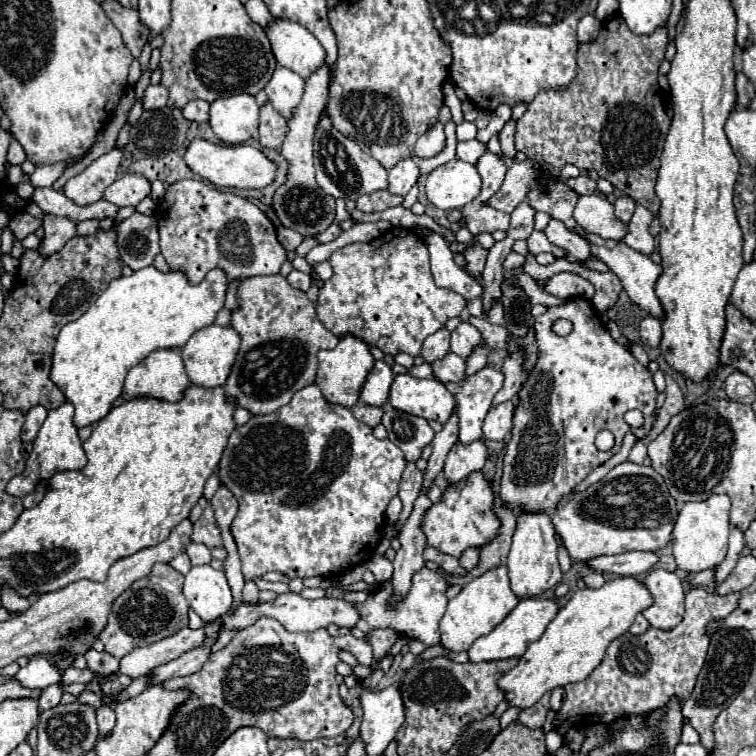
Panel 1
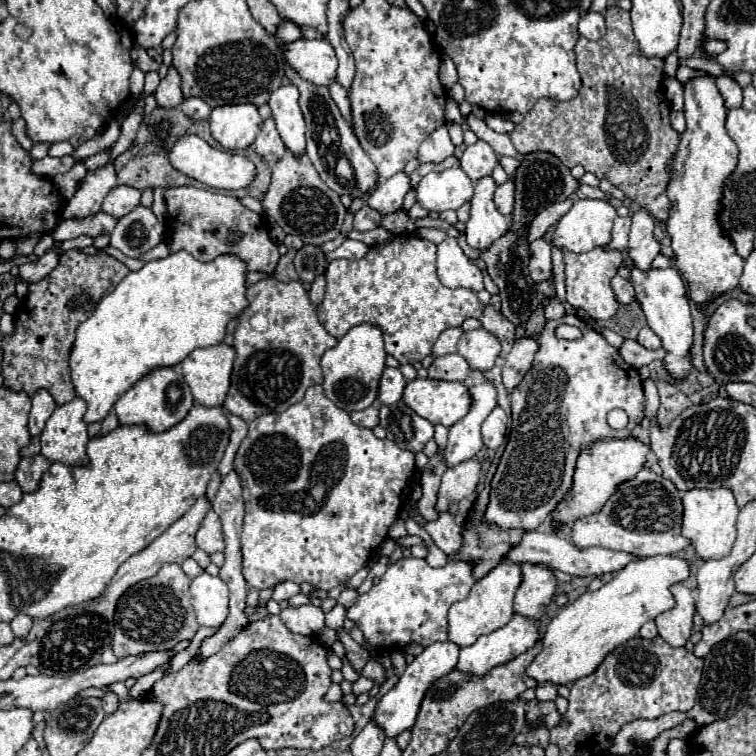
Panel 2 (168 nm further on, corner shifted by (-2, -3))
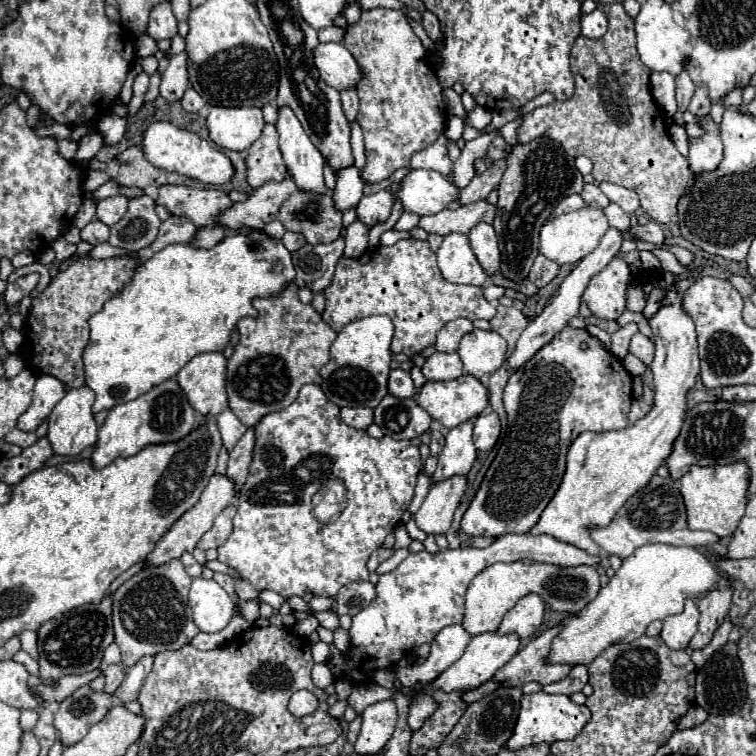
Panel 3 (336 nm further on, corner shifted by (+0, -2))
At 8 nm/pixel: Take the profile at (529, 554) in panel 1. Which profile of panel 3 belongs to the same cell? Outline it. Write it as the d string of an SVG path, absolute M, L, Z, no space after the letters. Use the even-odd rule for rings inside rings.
M529 595L523 597L501 621L497 633L499 635L507 635L507 633L515 633L519 635L519 639L527 639L531 637L541 621L543 621L543 613L545 613L545 603L541 601L541 597L537 595Z

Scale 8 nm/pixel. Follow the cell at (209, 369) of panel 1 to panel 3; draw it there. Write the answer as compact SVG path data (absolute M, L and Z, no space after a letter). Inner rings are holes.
M201 353L193 357L177 375L177 383L183 389L189 405L203 417L213 419L229 407L227 391L225 391L225 367L227 367L227 359L223 357L223 353Z

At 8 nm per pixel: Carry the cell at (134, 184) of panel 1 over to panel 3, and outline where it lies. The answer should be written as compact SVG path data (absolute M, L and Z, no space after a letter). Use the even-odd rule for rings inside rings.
M117 195L117 197L109 197L109 199L99 201L97 203L97 219L101 223L105 223L107 227L113 227L125 215L127 201L129 199L125 195Z

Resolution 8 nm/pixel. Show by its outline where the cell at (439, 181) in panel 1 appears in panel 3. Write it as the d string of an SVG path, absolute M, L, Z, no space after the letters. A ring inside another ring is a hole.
M411 169L399 183L399 191L393 195L401 201L403 211L415 215L433 215L445 209L459 197L459 189L451 179L441 177L437 171Z

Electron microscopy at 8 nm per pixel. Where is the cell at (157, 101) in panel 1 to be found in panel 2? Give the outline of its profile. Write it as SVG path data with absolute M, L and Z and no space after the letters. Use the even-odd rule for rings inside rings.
M169 68L167 76L157 86L155 100L157 100L157 106L161 106L161 108L175 108L175 106L179 106L183 102L181 78L179 78L175 68Z

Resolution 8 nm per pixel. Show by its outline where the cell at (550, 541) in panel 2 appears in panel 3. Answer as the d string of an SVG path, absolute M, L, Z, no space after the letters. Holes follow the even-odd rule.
M503 535L497 537L489 547L463 547L463 549L441 549L439 553L409 553L409 557L391 573L385 573L377 581L377 599L369 609L363 609L353 617L349 629L349 651L341 655L337 647L329 647L327 667L335 679L351 679L357 683L369 681L377 669L391 669L401 657L423 643L431 643L445 625L463 621L465 615L465 593L471 579L487 565L497 561L513 563L531 559L539 563L553 563L559 567L575 565L597 565L601 557L589 557L583 549L565 545L549 535Z

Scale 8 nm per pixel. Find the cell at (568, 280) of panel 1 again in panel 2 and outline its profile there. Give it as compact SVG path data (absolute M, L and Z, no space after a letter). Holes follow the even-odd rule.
M597 246L589 252L575 254L565 248L561 248L563 258L565 258L565 288L567 288L567 302L573 308L583 308L593 320L607 320L611 318L619 302L615 300L615 294L611 290L611 278L615 276L617 268L623 262L623 254L619 250L607 250L605 246Z

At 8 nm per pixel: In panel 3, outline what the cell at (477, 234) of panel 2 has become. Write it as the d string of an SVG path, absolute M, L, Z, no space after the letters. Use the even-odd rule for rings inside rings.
M479 223L477 227L473 227L469 231L469 239L471 239L473 253L479 259L481 267L489 275L499 273L499 269L501 269L501 251L499 251L499 245L497 245L497 237L495 237L493 225Z

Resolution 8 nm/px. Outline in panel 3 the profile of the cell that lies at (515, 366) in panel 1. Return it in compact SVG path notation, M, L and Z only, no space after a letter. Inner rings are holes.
M609 229L607 233L605 233L605 237L601 239L601 243L599 243L599 247L595 249L595 251L591 251L587 257L583 257L579 263L577 263L577 267L569 273L569 277L561 283L561 287L559 287L559 295L557 297L553 297L553 301L543 309L543 313L541 315L537 315L531 323L529 323L529 327L521 333L521 337L519 337L519 341L517 341L517 347L515 347L515 351L511 353L511 357L507 359L507 363L509 363L509 367L513 367L513 369L519 369L519 367L523 367L543 345L547 345L559 331L563 331L565 327L567 327L567 323L575 317L575 315L579 315L579 307L581 307L581 295L583 295L583 291L587 289L587 285L589 285L589 281L591 281L591 277L593 275L597 275L615 255L617 255L617 251L619 251L619 247L621 247L621 241L623 241L623 235L621 235L621 231L617 231L617 229Z

